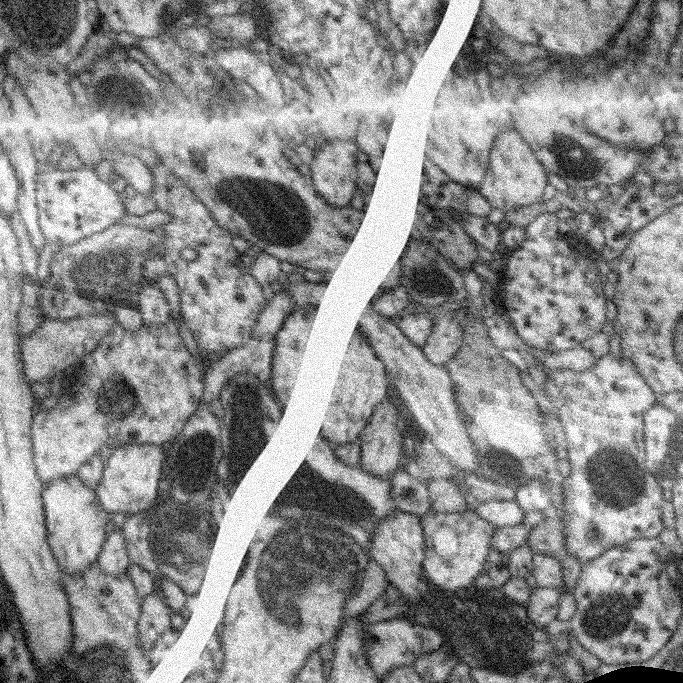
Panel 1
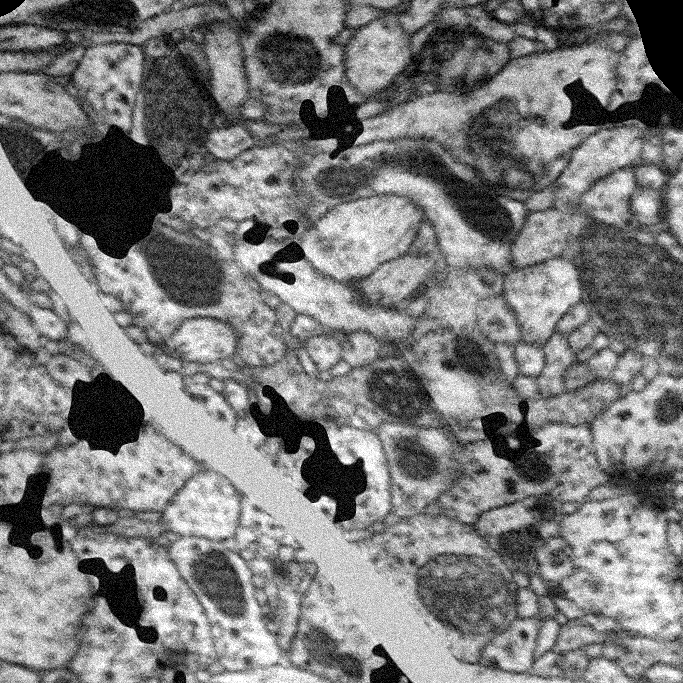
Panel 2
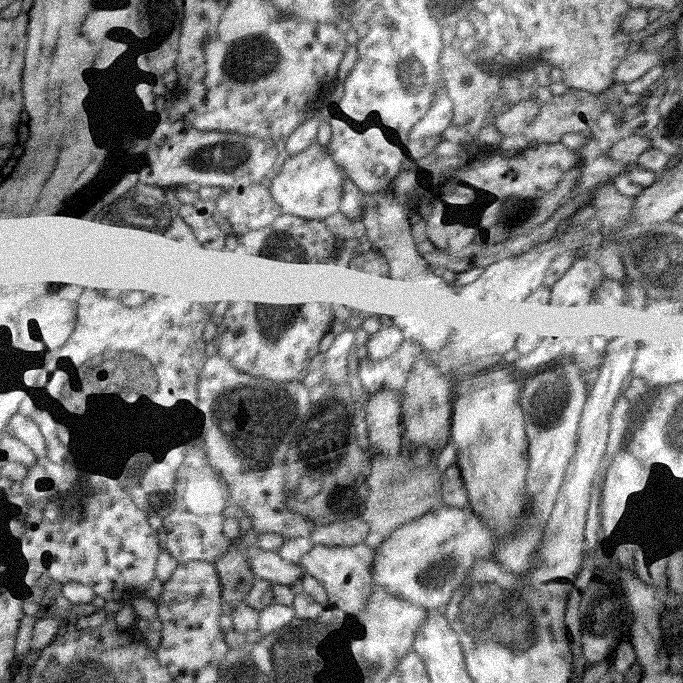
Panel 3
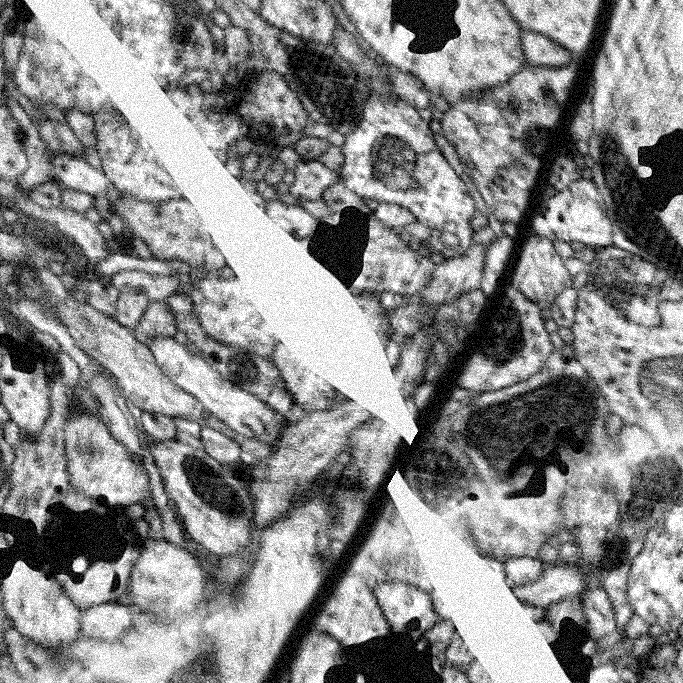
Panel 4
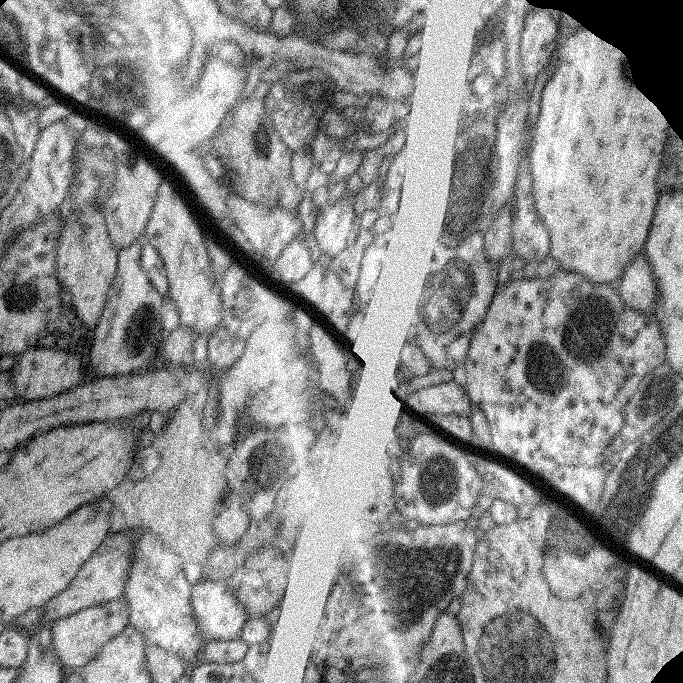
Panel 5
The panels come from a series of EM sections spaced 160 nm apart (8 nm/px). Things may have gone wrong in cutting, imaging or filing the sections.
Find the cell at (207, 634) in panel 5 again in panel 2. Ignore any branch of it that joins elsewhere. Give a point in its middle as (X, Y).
(542, 293)

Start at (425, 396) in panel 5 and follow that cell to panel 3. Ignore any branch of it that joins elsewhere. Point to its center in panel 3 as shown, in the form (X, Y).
(388, 226)

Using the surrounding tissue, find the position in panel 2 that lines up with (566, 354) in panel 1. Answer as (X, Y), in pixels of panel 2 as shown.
(405, 469)

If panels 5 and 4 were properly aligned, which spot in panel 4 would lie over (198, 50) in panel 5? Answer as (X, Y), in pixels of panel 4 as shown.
(27, 180)

